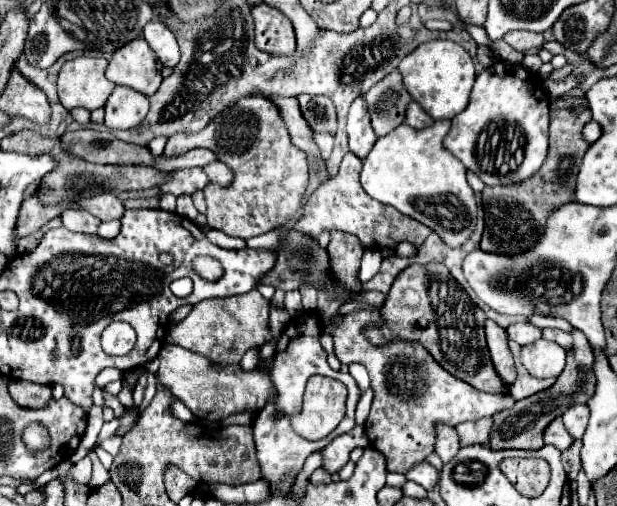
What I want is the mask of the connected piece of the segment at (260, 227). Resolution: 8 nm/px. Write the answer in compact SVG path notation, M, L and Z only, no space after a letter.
M265 97L241 99L241 103L237 103L237 107L231 107L229 111L225 111L225 115L217 115L217 119L213 119L213 123L209 123L209 127L205 127L205 131L201 131L197 135L169 137L163 155L179 157L193 147L211 149L219 157L219 161L223 161L225 165L229 165L235 171L233 185L229 185L225 189L217 187L217 185L207 185L207 189L205 189L205 201L207 201L205 217L207 217L209 227L219 229L233 237L249 239L249 237L261 235L277 225L289 223L295 217L295 213L299 211L299 207L303 203L305 189L307 189L307 157L301 149L297 149L291 143L289 129L285 127L281 113L277 111L275 105L271 105L271 101L267 103Z

